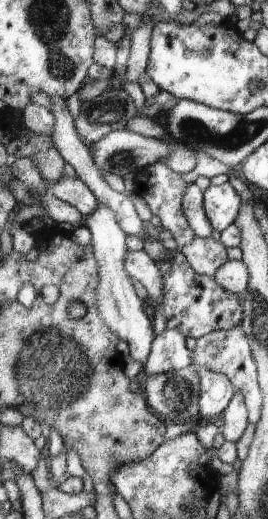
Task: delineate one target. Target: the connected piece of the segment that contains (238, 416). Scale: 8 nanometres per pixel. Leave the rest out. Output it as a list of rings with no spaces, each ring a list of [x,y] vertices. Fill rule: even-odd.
[[[237,391],[221,414],[223,425],[219,428],[225,441],[236,443],[241,438],[249,422],[249,411],[243,395]]]

